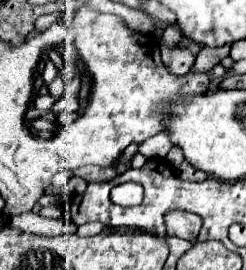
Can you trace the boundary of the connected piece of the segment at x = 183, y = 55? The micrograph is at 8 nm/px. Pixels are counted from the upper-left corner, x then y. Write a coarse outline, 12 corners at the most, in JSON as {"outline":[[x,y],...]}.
{"outline":[[162,47],[162,61],[174,75],[194,65],[186,47]]}

